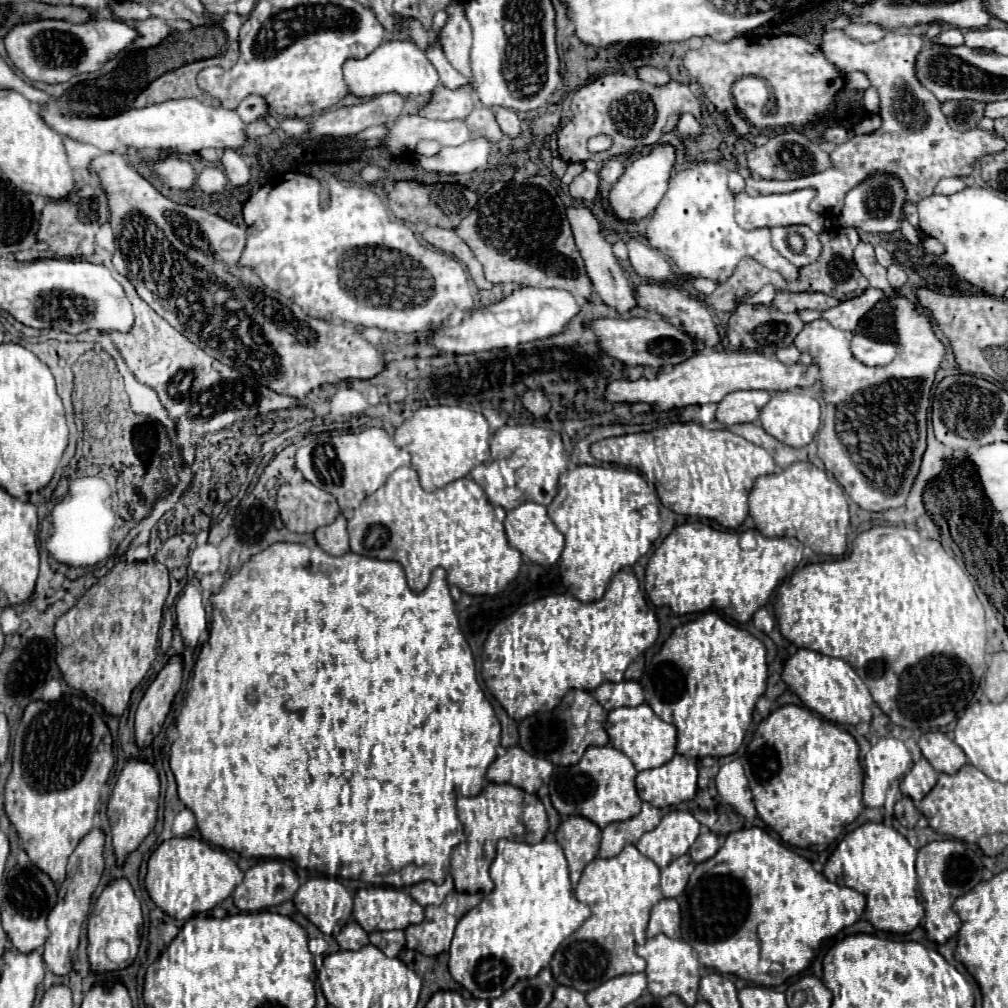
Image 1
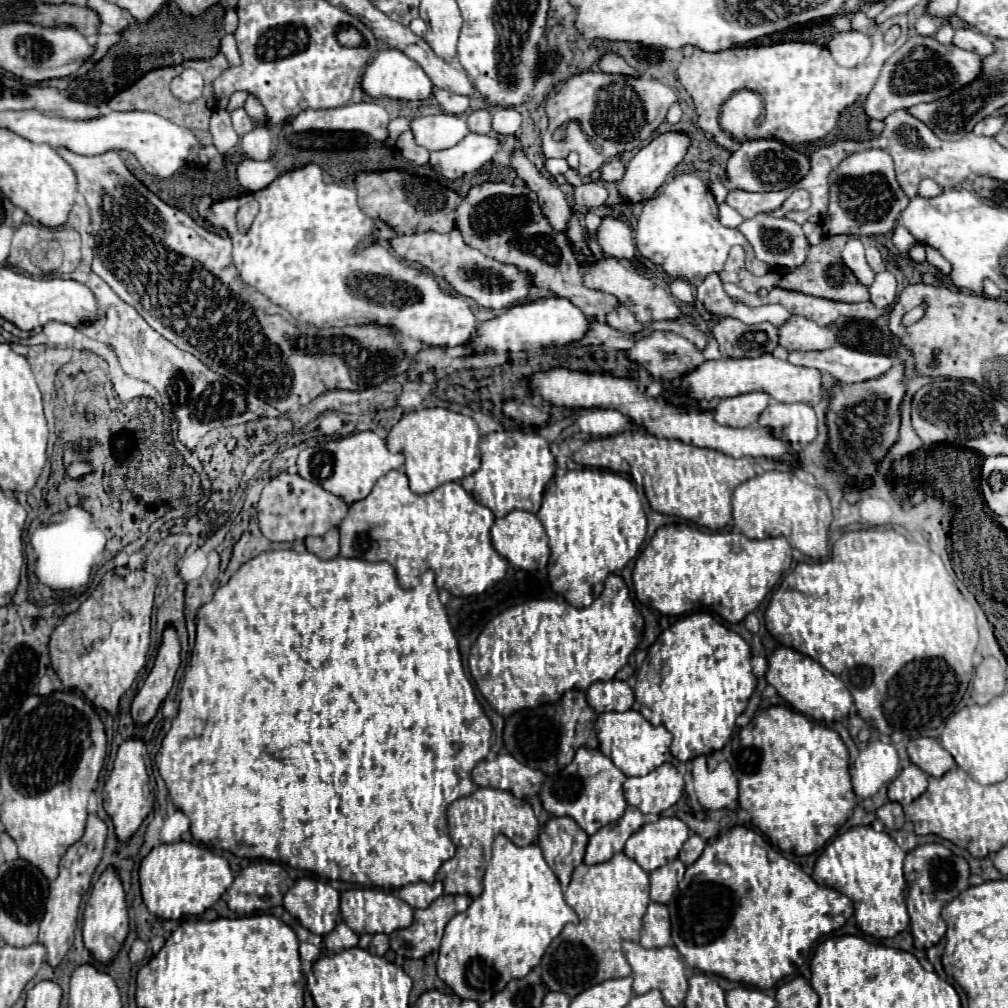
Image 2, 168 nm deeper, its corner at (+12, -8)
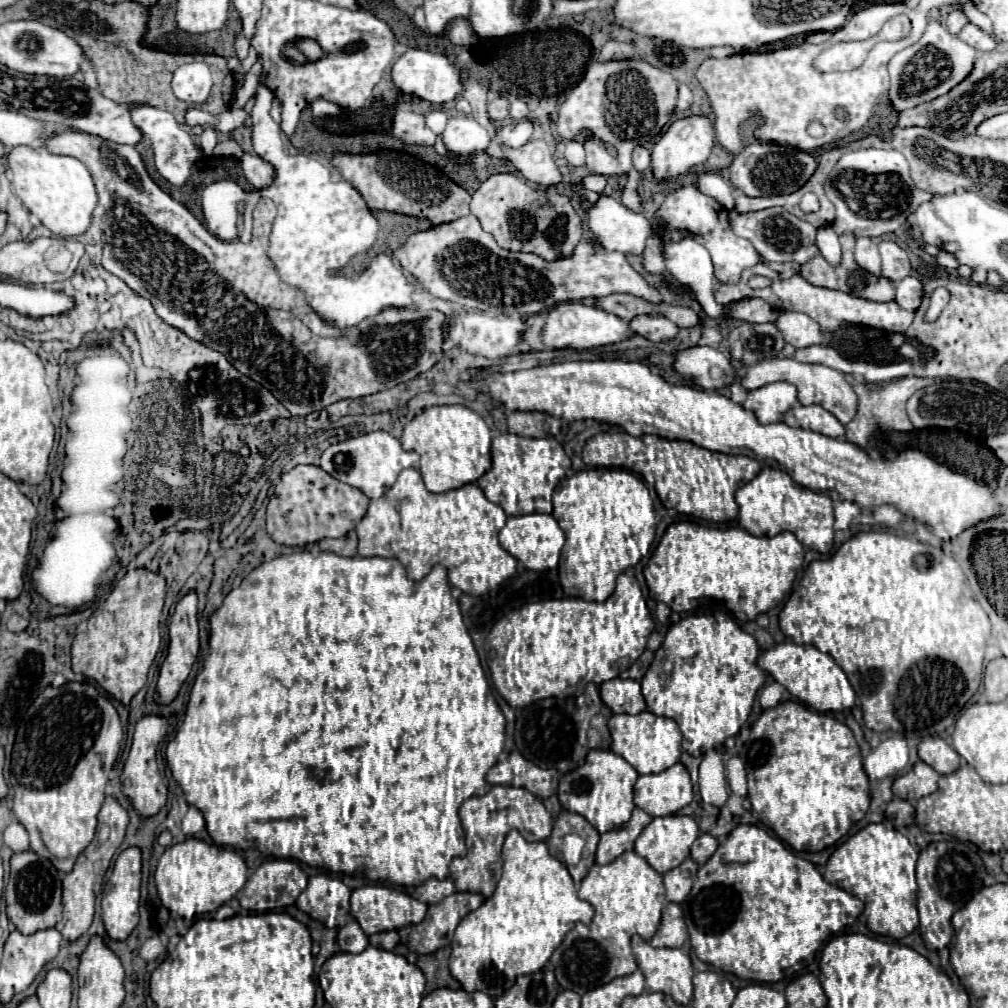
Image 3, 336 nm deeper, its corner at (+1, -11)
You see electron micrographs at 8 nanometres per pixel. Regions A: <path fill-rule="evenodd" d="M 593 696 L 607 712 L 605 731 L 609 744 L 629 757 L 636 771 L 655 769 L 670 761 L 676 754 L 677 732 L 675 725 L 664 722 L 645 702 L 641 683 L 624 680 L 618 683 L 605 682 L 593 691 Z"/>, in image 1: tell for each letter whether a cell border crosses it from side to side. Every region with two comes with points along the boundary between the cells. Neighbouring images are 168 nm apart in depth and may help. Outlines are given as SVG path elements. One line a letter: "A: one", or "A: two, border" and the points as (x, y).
A: two, border (645, 702), (635, 706), (618, 706), (607, 712)

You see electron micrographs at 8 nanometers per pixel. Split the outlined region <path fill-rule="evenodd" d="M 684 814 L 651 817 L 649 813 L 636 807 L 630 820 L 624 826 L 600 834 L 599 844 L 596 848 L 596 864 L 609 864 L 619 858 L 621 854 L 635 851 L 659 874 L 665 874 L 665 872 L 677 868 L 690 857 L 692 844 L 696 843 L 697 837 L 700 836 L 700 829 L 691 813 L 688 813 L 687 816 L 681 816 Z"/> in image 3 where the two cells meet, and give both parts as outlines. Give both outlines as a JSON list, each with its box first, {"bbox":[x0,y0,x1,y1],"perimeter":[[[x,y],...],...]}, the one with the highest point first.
[{"bbox":[596,807,654,864],"perimeter":[[[636,807],[630,820],[624,826],[600,834],[599,844],[596,848],[596,864],[609,864],[619,858],[621,854],[634,851],[635,840],[653,819],[654,817],[651,817],[649,813]]]},{"bbox":[634,813,700,874],"perimeter":[[[688,813],[687,816],[681,816],[684,814],[654,817],[653,821],[642,830],[635,840],[634,851],[636,854],[646,860],[649,866],[659,874],[665,874],[669,870],[677,868],[684,860],[688,859],[692,844],[696,843],[697,837],[700,836],[700,829],[691,813]]]}]

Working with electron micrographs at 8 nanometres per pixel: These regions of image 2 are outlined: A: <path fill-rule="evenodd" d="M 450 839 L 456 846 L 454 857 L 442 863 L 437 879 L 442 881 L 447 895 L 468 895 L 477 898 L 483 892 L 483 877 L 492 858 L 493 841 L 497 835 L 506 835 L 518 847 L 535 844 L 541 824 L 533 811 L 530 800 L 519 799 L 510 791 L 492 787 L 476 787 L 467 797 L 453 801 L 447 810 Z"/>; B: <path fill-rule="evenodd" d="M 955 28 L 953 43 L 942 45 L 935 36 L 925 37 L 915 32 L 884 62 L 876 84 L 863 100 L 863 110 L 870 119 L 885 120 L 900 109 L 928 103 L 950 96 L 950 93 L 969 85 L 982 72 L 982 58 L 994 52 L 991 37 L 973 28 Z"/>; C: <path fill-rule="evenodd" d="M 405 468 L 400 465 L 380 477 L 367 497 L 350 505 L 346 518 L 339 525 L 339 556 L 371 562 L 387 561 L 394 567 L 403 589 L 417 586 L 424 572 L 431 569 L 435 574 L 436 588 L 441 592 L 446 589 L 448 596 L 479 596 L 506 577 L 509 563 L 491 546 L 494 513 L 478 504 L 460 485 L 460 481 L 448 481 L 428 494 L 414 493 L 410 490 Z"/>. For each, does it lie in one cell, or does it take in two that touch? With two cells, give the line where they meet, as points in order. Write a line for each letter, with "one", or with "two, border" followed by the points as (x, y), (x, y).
A: one
B: two, border (952, 43), (967, 49), (981, 56)
C: one

